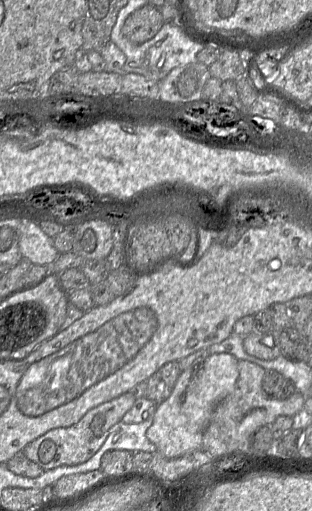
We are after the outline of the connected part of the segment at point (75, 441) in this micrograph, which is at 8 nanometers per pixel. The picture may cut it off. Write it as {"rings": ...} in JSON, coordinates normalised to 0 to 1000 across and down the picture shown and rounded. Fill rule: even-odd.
{"rings":[[[404,767],[375,779],[285,802],[263,820],[224,836],[167,840],[96,865],[77,879],[80,892],[141,922],[192,912],[240,912],[295,896],[333,869],[359,836],[391,824],[394,814],[433,789],[433,775]]]}

